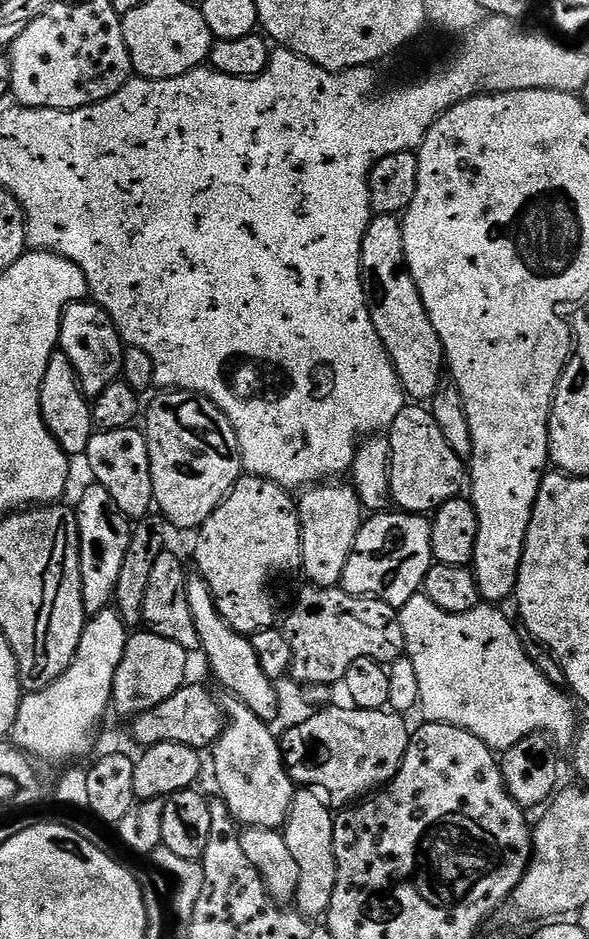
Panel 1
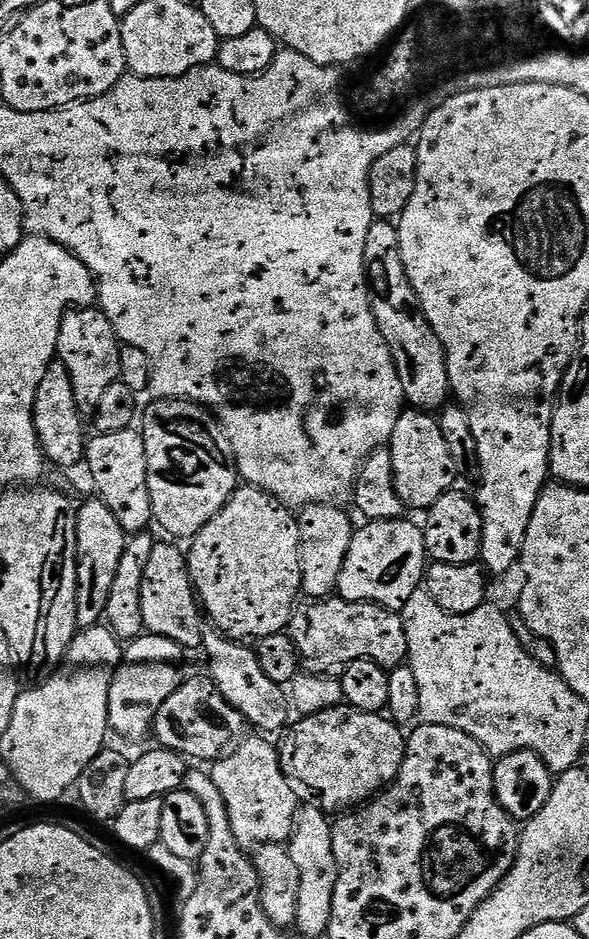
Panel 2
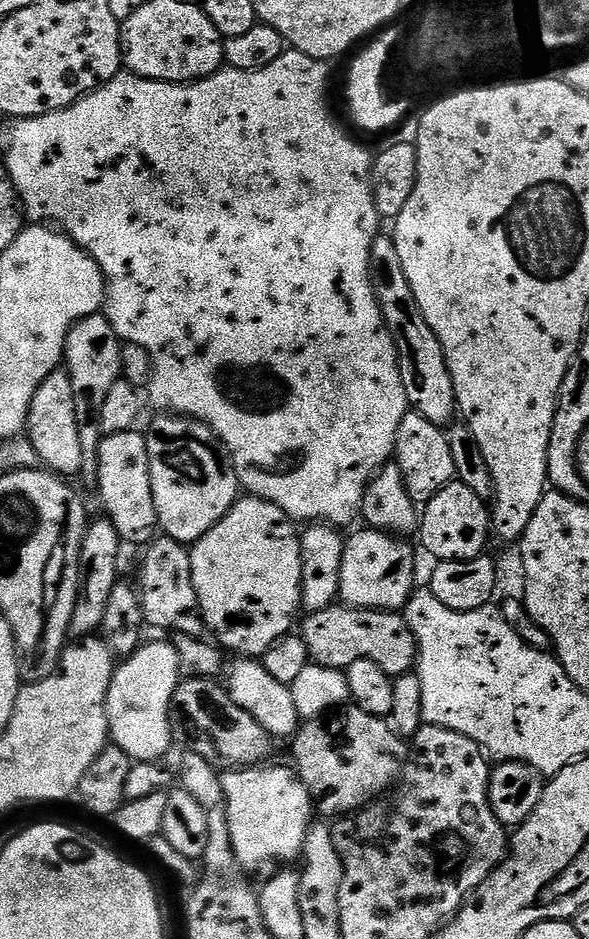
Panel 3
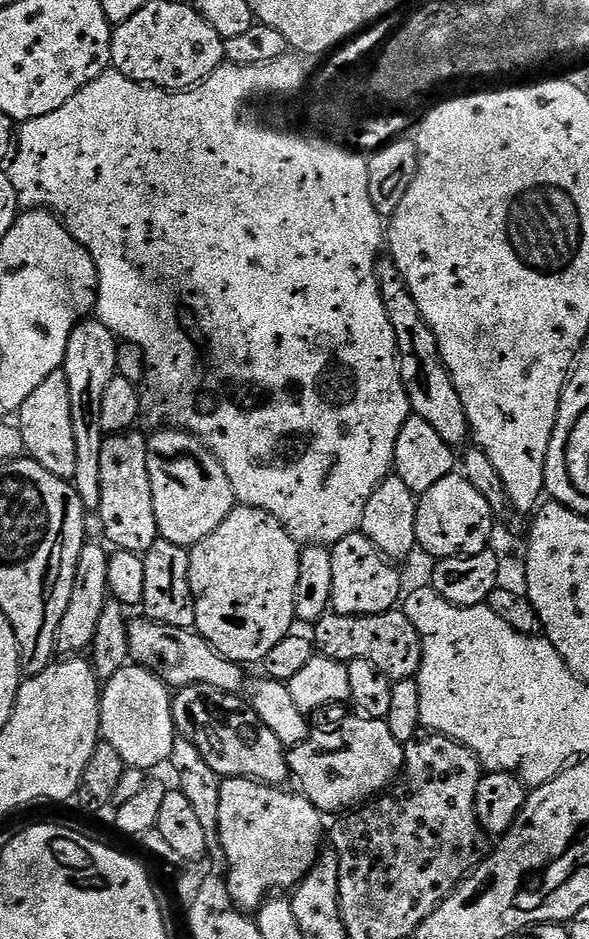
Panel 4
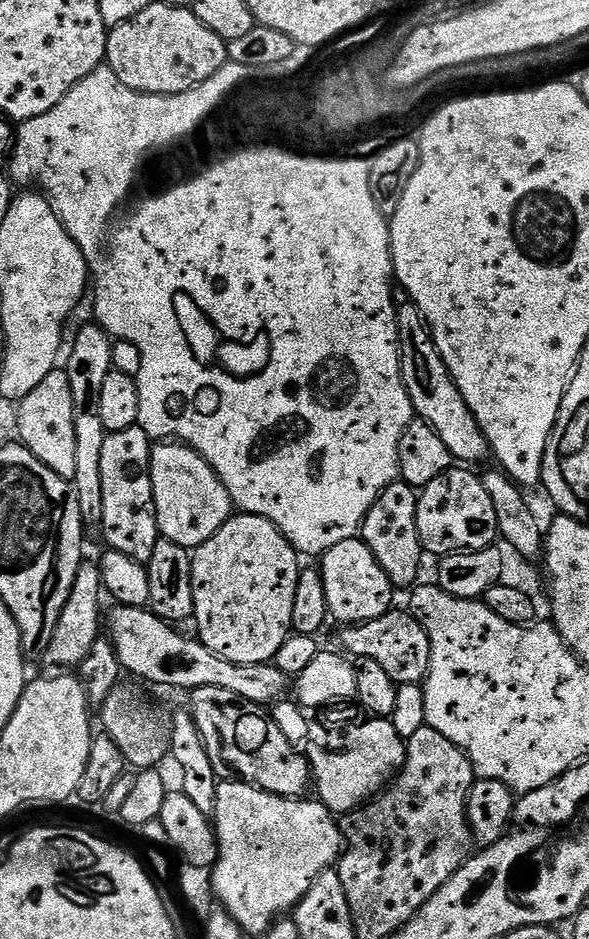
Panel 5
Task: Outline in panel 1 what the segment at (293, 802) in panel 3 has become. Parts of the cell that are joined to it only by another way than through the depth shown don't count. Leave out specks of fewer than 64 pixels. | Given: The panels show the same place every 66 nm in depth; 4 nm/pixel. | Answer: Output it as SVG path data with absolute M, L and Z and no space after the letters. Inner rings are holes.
M228 694L224 698L222 707L227 724L210 752L212 755L212 772L216 775L217 786L220 787L219 799L226 802L226 806L237 825L244 828L283 829L292 805L294 785L291 778L288 777L288 768L284 765L284 755L280 753L277 733L272 733L272 728L261 721L253 710L248 709L238 697Z

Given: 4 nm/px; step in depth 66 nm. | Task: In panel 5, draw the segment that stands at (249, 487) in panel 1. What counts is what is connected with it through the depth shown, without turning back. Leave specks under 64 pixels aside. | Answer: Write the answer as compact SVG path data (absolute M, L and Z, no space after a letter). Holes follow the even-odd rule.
M233 514L219 530L210 537L206 542L202 542L192 552L192 573L194 574L194 625L200 633L198 639L200 643L206 645L211 652L218 654L218 658L222 658L231 664L267 664L275 661L278 650L282 650L282 646L288 640L292 632L292 615L294 614L294 590L298 590L298 578L302 571L301 557L295 548L292 547L290 541L278 530L278 526L274 526L274 522L270 522L261 516L250 516L247 514Z

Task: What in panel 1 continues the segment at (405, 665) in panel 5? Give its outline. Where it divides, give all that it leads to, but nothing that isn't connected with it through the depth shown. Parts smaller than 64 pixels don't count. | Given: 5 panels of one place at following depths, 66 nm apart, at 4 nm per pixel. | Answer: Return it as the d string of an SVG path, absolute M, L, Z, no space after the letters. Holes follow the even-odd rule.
M308 586L288 621L282 624L282 631L288 639L290 676L300 686L339 685L350 662L358 662L358 658L370 658L387 666L405 655L399 611L375 598L351 596L340 586Z

